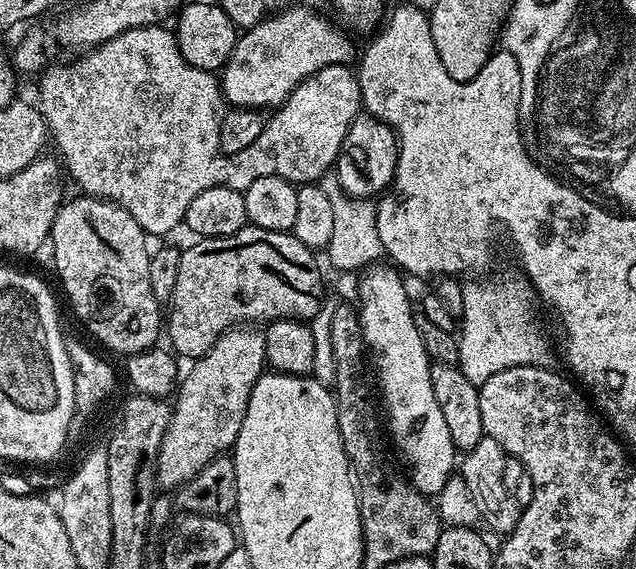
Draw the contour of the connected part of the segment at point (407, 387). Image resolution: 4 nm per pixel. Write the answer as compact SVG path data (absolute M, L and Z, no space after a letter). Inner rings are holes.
M369 266L360 279L358 310L364 346L370 352L371 362L372 359L376 362L376 375L380 378L378 395L384 398L382 411L388 414L387 434L388 431L392 434L393 445L412 470L412 486L423 495L435 497L457 470L458 452L454 441L450 441L442 409L438 409L438 400L434 398L434 385L430 385L432 363L416 328L414 303L408 300L408 291L404 288L405 276L395 266L387 266Z

